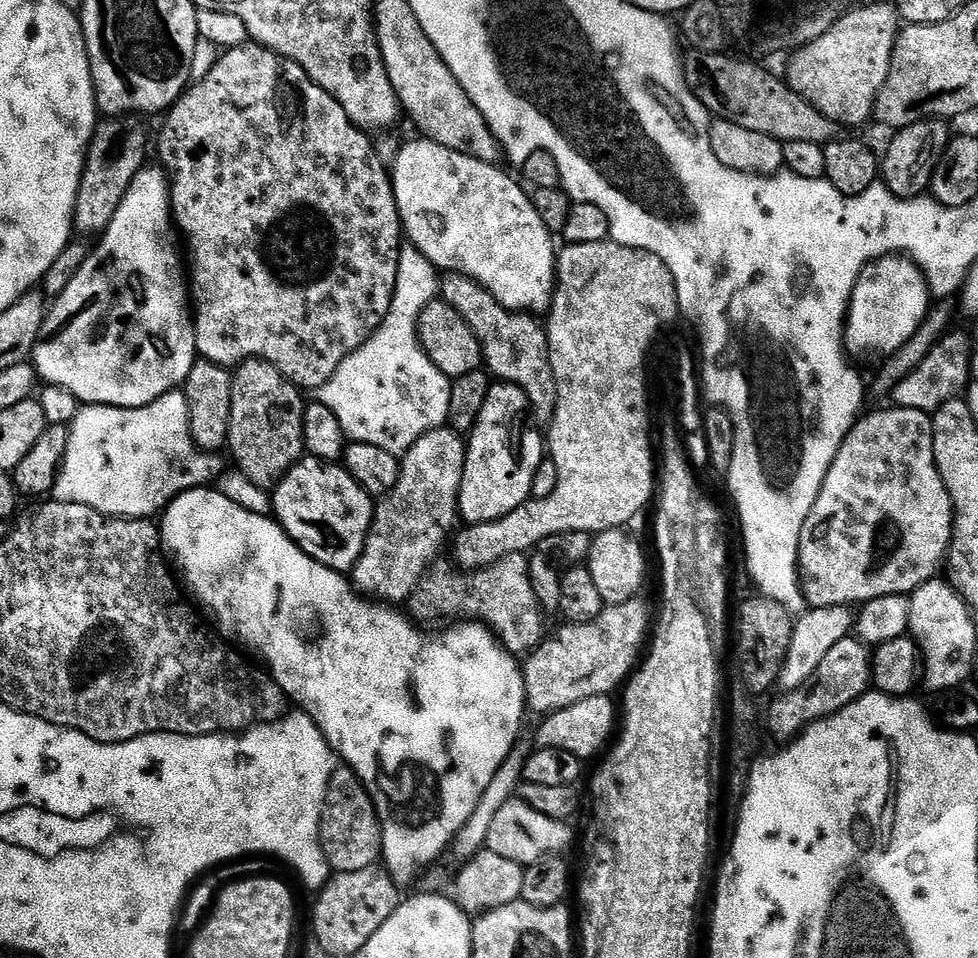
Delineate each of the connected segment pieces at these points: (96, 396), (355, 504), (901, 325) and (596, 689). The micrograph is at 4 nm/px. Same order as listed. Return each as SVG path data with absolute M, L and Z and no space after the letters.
M145 166L141 168L134 182L130 182L130 191L126 198L118 206L118 214L110 222L110 226L99 237L97 248L93 247L88 253L78 274L66 286L66 290L58 297L55 297L56 304L47 309L44 317L43 332L36 342L35 348L30 355L31 363L36 369L37 377L48 384L53 384L56 388L61 388L64 392L69 392L72 396L77 396L81 405L105 404L115 408L145 408L150 402L154 402L162 394L173 391L177 386L183 385L187 380L190 370L197 362L198 353L196 351L196 329L193 317L190 315L190 288L186 283L186 272L180 269L180 256L176 253L176 240L174 235L174 221L172 218L172 194L170 191L170 181L167 172L163 167Z
M308 454L296 461L275 485L272 496L274 519L308 556L335 572L351 573L366 546L372 528L373 497L347 468L325 463Z
M900 254L873 260L852 291L844 325L844 346L849 357L894 356L922 326L930 307L928 283L920 267Z
M637 598L609 604L598 618L581 624L565 623L564 628L541 642L522 664L527 707L547 714L586 698L615 693L615 688L619 689L631 677L650 636L648 608L642 601Z

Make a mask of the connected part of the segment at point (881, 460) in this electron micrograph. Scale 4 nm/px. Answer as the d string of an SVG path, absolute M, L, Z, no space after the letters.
M884 406L881 412L872 412L861 415L853 424L851 432L836 451L832 463L828 465L828 473L824 479L822 490L812 507L812 513L806 518L802 538L800 539L800 562L798 571L802 577L802 591L805 601L812 608L839 608L841 606L860 606L865 602L882 598L884 595L911 594L918 586L927 580L933 579L936 572L941 571L948 555L948 545L952 542L952 522L954 509L952 499L938 474L938 466L934 462L934 430L932 429L932 416L927 412L910 410L899 406Z

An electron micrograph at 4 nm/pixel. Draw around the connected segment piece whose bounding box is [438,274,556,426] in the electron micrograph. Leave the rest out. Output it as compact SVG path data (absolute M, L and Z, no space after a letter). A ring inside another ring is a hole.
M445 275L439 281L438 292L444 303L452 305L476 336L483 367L493 377L496 375L497 381L521 388L528 396L531 415L541 425L551 425L552 415L556 413L556 383L554 370L550 366L548 334L541 321L539 324L535 315L512 312L502 307L487 290L468 276Z

